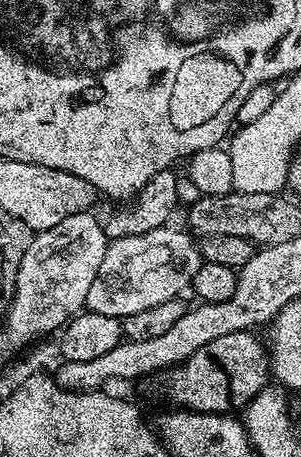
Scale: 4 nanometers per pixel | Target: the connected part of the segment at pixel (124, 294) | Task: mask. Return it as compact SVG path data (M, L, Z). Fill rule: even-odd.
M166 225L153 232L141 232L141 236L110 239L101 268L97 268L97 277L89 287L86 309L122 320L133 316L133 312L180 297L184 293L182 290L194 283L204 260L199 255L196 239L186 229L171 229Z

